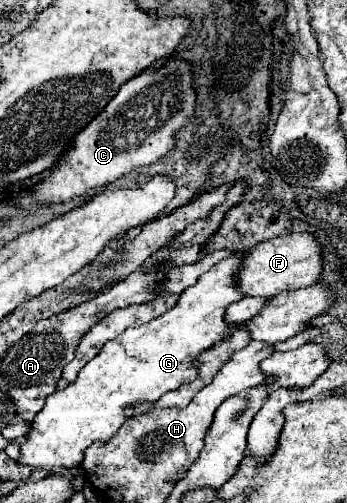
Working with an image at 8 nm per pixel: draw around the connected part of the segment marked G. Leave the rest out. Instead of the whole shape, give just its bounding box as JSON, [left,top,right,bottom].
[20,256,240,474]

